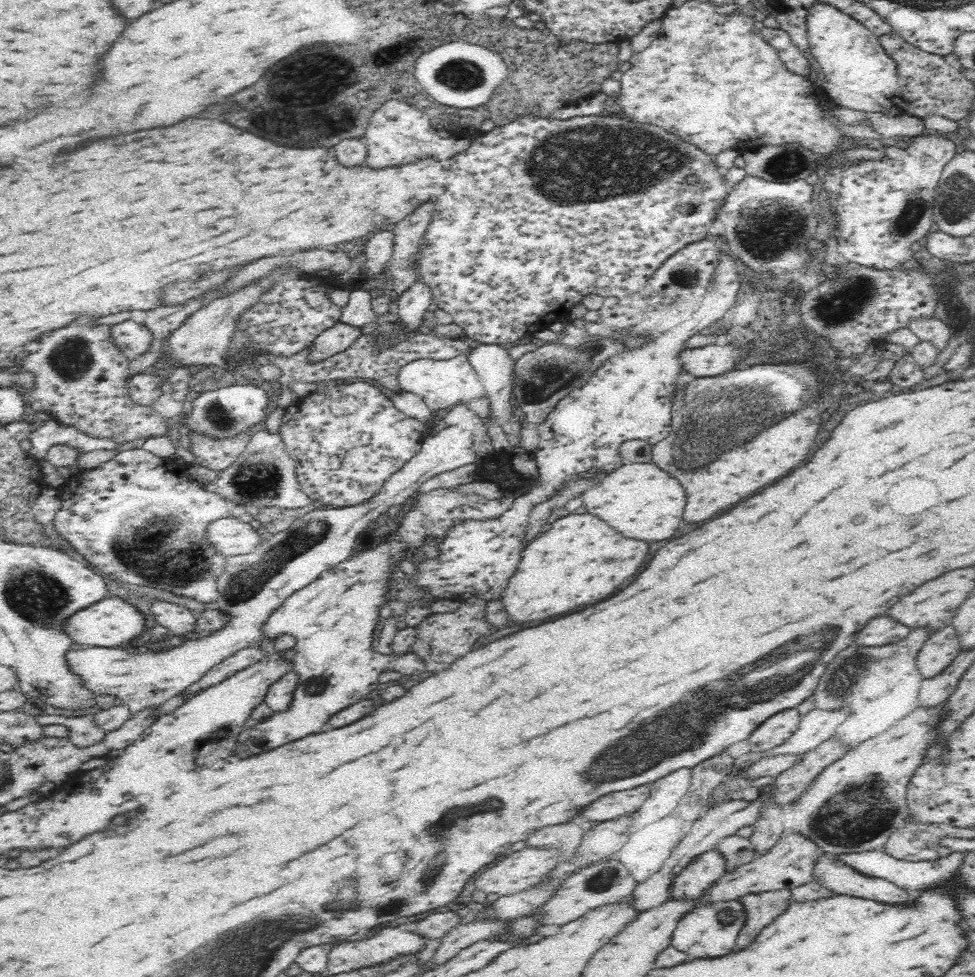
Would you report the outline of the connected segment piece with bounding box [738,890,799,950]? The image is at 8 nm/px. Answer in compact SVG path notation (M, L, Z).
M776 890L776 892L748 894L740 898L740 901L744 902L744 912L748 914L746 916L748 924L740 934L738 950L744 950L750 944L754 944L754 940L746 940L746 938L756 938L762 932L762 928L772 924L774 918L778 918L798 895L788 890Z

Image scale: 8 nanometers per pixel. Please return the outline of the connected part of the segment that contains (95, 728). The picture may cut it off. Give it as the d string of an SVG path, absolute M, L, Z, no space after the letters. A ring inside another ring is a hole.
M36 707L36 719L40 724L46 726L50 726L50 724L65 726L69 732L69 739L78 747L90 746L100 742L107 733L96 723L94 712L67 715Z

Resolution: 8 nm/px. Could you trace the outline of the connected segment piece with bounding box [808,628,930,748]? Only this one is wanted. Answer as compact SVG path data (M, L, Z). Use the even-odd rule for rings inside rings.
M914 628L906 638L890 645L862 646L862 656L870 656L872 662L866 664L858 678L854 678L854 673L850 674L848 670L848 666L854 666L854 644L845 647L824 666L808 706L818 710L847 710L845 721L836 728L830 739L848 748L855 747L884 734L914 712L924 680L914 660L929 634L925 628ZM844 658L850 658L852 662L844 662Z

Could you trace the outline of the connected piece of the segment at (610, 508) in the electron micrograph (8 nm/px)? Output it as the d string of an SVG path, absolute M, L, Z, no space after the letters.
M624 462L579 497L577 509L604 520L624 538L658 542L676 534L686 506L684 488L655 464Z

